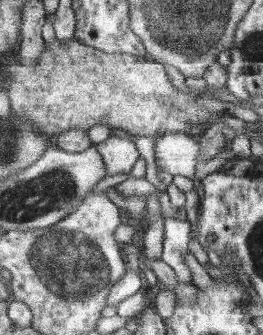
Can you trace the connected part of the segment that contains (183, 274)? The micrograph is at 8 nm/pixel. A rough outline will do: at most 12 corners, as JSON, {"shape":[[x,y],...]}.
{"shape":[[165,219],[165,261],[182,282],[193,281],[185,263],[191,223]]}

